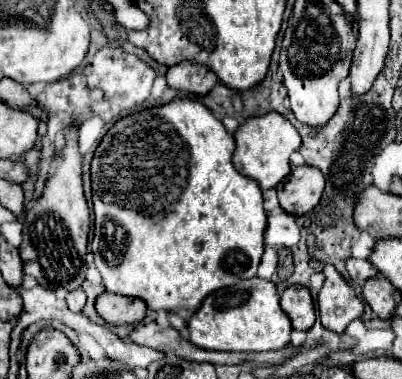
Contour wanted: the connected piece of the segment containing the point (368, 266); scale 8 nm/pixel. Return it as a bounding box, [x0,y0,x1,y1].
[346,259,378,285]

